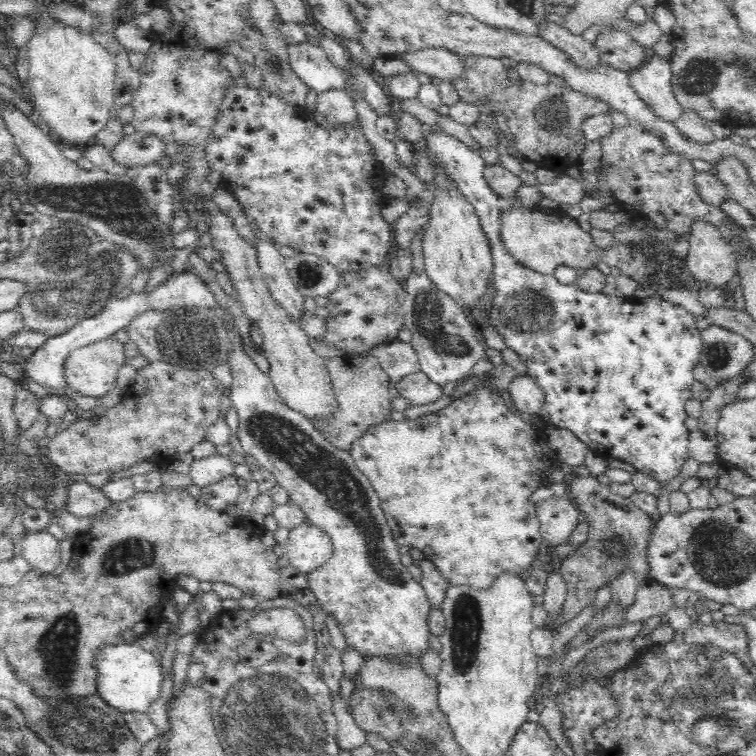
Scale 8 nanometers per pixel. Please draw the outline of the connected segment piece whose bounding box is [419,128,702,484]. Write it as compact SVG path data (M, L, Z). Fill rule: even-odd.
M426 128L424 141L419 146L419 151L428 156L432 154L433 158L440 158L441 166L445 167L446 174L449 174L449 177L454 179L454 182L457 182L458 188L462 191L466 200L474 205L475 213L478 215L480 221L480 227L482 227L482 232L486 235L487 244L490 245L490 254L492 257L490 275L492 275L492 284L496 288L496 296L494 296L493 306L490 310L490 320L486 327L492 326L495 329L495 333L499 334L503 339L504 345L521 357L521 360L527 365L527 376L530 376L538 384L539 389L543 391L545 402L539 412L541 418L550 425L570 430L570 432L573 432L578 439L582 440L588 446L589 450L596 451L596 454L603 459L617 459L618 462L626 462L632 465L637 472L650 475L660 484L670 482L674 476L681 475L682 466L690 458L688 448L689 431L684 423L689 416L685 411L685 407L686 402L693 398L692 390L695 379L692 372L701 362L700 354L702 349L702 334L696 328L696 320L690 311L678 303L668 302L658 293L652 294L651 292L646 299L636 300L633 297L618 296L618 293L617 295L608 295L600 293L600 291L584 291L580 286L576 286L574 282L571 284L561 284L554 277L554 274L542 274L541 271L526 266L524 262L521 262L518 258L514 258L514 255L509 253L501 237L502 225L500 222L500 209L502 203L500 197L490 188L489 182L486 182L484 174L486 164L478 152L470 149L470 147L465 145L457 137L443 133L437 128Z

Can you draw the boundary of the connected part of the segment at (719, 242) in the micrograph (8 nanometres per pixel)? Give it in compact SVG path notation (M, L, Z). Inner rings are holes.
M695 219L691 223L687 237L690 241L690 248L684 262L688 272L703 286L726 288L726 284L737 272L737 253L734 245L724 237L718 226L706 222L705 219Z

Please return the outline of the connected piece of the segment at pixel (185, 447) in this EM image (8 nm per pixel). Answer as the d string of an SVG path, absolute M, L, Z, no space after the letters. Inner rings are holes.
M149 362L146 368L142 370L137 370L135 377L135 382L128 388L126 394L122 398L122 402L114 408L109 408L101 416L96 416L93 413L82 413L76 422L70 424L70 426L57 433L54 438L51 438L47 444L47 456L49 463L52 464L56 469L58 469L62 475L72 476L72 475L86 475L86 474L104 474L104 472L110 472L111 474L120 473L121 471L128 470L130 467L137 463L143 461L156 462L162 467L168 468L175 456L179 453L191 453L192 447L198 442L202 442L205 439L205 434L207 428L218 418L220 414L221 401L225 396L226 388L212 377L212 372L206 370L190 370L181 367L176 367L172 364L166 362Z

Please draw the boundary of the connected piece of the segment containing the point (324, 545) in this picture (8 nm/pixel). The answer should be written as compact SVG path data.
M302 523L292 528L282 545L290 564L304 574L322 566L333 554L330 535L312 523Z

